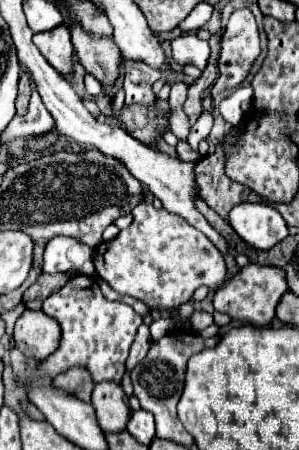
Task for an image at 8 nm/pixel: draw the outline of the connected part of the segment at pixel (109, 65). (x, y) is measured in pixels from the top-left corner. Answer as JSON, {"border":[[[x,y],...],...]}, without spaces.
{"border":[[[70,17],[70,21],[72,43],[76,47],[80,63],[102,83],[104,95],[108,95],[110,103],[114,103],[114,83],[120,77],[120,49],[112,39],[92,39],[86,31],[82,31],[74,17]]]}

